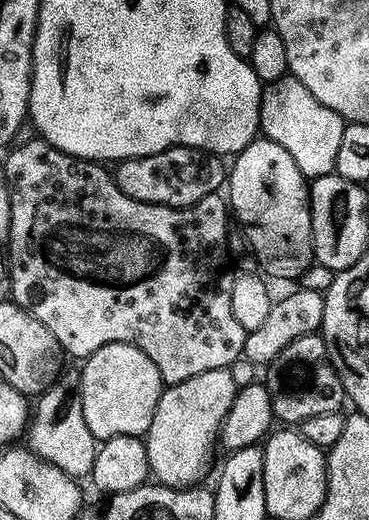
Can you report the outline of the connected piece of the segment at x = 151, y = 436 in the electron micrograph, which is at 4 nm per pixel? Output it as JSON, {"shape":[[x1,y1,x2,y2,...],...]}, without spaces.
{"shape":[[210,369,190,377,190,381,173,383,160,392,154,421,146,432,148,469,157,484,166,487,190,487,201,482,212,463,212,446,218,443,220,426,234,401,238,382,228,369]]}

